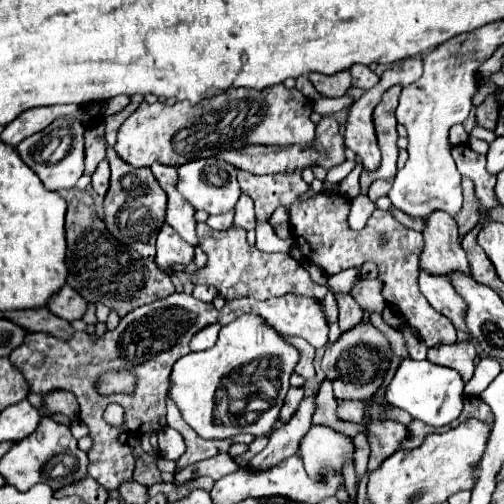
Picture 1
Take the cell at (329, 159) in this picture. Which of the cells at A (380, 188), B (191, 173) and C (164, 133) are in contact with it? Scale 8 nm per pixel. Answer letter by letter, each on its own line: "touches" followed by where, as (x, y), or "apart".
A: apart
B: touches (228, 162)
C: touches (271, 144)

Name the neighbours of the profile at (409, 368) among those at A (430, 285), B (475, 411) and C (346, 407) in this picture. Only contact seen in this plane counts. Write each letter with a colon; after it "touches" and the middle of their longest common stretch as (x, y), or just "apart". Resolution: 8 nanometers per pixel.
A: apart
B: touches (462, 409)
C: apart

